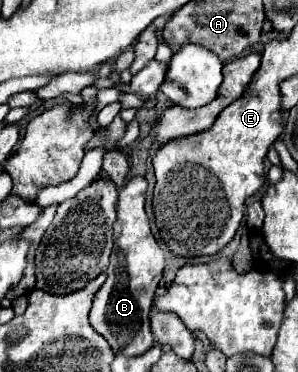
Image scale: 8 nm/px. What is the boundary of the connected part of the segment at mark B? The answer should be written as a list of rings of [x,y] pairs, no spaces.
[[[133,176],[119,190],[117,220],[113,226],[115,238],[107,280],[103,282],[101,290],[95,292],[95,302],[89,314],[91,326],[111,344],[115,354],[123,356],[139,356],[155,344],[149,330],[149,310],[153,306],[153,296],[163,274],[165,258],[149,228],[145,214],[145,190],[147,180],[143,176]]]

